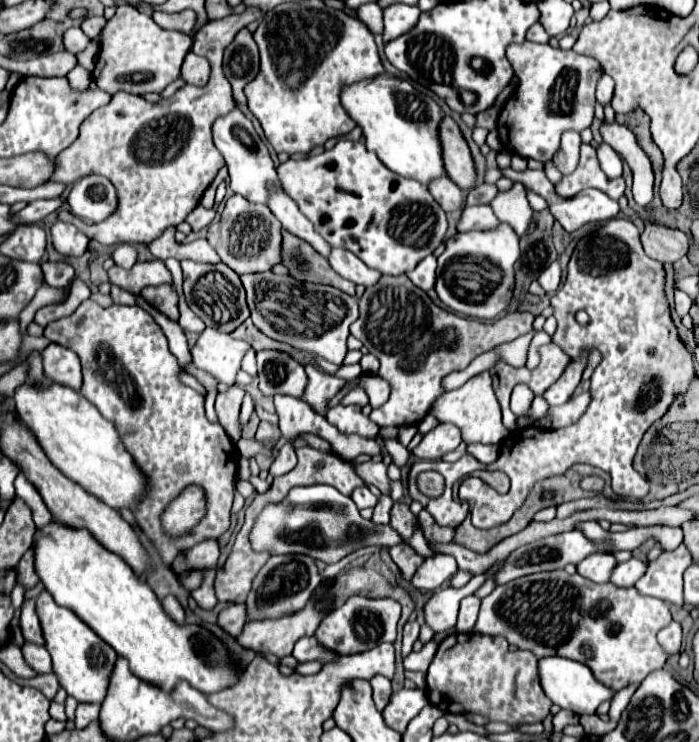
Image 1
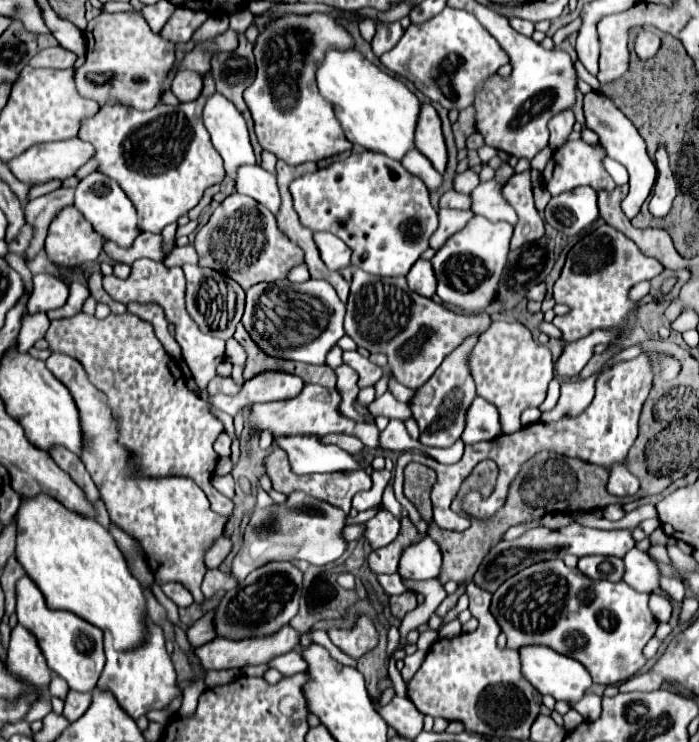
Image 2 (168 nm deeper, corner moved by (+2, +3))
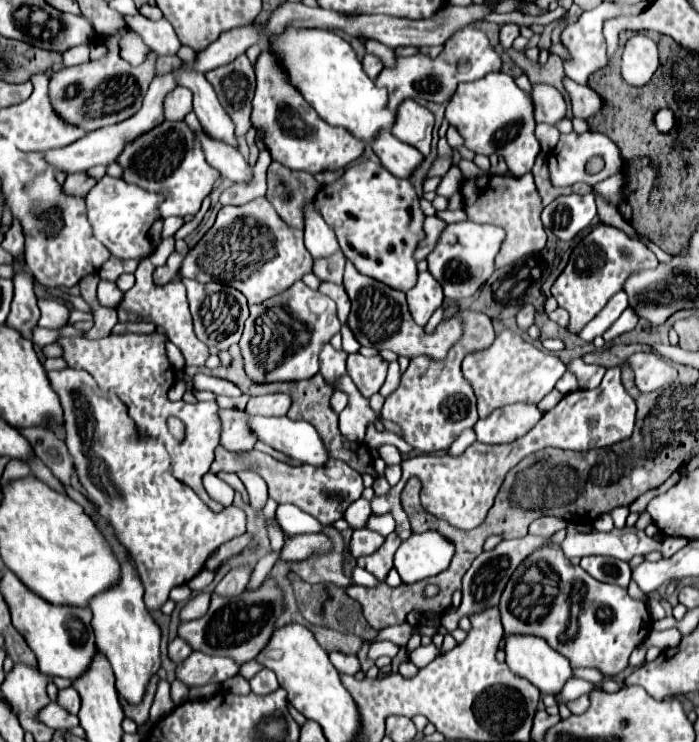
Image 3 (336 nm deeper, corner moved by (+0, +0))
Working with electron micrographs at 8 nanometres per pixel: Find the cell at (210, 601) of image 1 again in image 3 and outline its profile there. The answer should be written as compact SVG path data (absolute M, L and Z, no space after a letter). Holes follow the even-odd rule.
M65 367L59 371L49 371L47 377L57 395L61 395L67 433L65 441L69 453L75 459L79 483L87 491L89 499L95 503L99 515L105 517L109 525L115 529L117 539L133 555L137 563L137 573L145 587L147 609L159 609L167 601L169 591L177 585L189 583L203 569L205 561L211 557L213 551L217 551L223 543L231 541L233 537L245 533L247 515L243 509L237 509L233 505L225 507L221 513L215 513L197 497L197 493L191 487L175 479L169 471L171 459L163 443L159 439L141 437L137 433L135 421L127 415L127 407L119 399L115 405L113 401L99 397L97 383L87 371Z

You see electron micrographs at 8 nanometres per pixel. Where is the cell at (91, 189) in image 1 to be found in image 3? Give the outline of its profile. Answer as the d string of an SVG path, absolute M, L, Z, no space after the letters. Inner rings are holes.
M105 175L85 195L85 203L93 235L111 251L111 255L119 259L137 259L157 249L163 225L163 219L157 213L157 203L161 203L161 195L143 191L141 187L129 185L123 179L113 179Z

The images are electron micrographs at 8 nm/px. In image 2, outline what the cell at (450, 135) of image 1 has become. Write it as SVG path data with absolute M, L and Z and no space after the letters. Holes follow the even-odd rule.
M421 104L419 122L415 128L415 148L431 160L437 172L445 172L447 150L441 134L441 120L431 104Z

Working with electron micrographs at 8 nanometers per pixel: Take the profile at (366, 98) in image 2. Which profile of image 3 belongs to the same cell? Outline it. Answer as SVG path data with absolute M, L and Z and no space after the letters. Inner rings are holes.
M289 29L273 37L271 49L285 63L289 79L329 125L345 127L363 143L373 143L381 131L391 131L397 111L389 109L389 91L379 89L363 71L353 47L333 31Z

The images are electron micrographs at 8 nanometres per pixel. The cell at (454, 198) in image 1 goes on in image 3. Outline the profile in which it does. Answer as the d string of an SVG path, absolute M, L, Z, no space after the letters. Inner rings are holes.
M383 131L375 141L373 141L373 151L377 153L377 157L381 159L381 163L393 171L393 175L397 177L411 177L413 171L423 163L423 155L407 145L401 143L393 133Z

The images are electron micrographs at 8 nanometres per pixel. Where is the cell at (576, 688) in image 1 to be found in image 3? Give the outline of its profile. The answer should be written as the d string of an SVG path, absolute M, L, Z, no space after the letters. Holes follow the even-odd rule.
M505 635L505 653L507 653L507 665L509 669L523 677L529 679L541 695L559 695L569 679L573 679L573 669L565 657L561 657L557 651L553 651L545 639L539 637L525 637L525 635Z

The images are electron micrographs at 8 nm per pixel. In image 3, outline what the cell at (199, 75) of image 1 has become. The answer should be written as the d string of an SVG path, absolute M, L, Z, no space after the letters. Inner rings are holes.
M175 87L175 91L171 91L165 97L165 119L169 121L183 119L193 109L191 103L193 103L193 93L187 87Z

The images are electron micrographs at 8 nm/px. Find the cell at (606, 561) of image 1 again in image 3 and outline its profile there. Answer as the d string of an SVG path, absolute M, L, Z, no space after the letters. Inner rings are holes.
M591 555L591 557L581 559L581 567L601 583L627 587L631 581L631 567L629 567L629 563L625 563L621 559Z

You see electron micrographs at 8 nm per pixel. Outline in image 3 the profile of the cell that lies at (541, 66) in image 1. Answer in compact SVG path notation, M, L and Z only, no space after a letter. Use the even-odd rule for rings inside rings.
M489 73L477 81L471 81L471 83L461 83L451 99L451 103L447 105L447 111L445 111L445 117L449 119L449 123L453 127L457 127L457 131L461 133L461 137L465 139L465 147L475 151L475 153L481 153L481 155L501 155L505 157L505 163L507 167L511 169L513 175L521 177L525 173L531 171L533 163L535 163L535 157L539 155L541 147L539 147L539 141L535 137L535 105L533 105L533 97L531 93L525 93L523 89L517 87L517 83L513 81L513 77L505 75L505 73Z

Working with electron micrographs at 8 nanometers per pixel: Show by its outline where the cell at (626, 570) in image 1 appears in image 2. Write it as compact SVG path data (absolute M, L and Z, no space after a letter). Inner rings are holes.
M633 548L631 552L627 552L625 560L625 582L635 588L637 592L655 592L659 588L659 578L661 578L661 570L659 564L653 562L643 550Z

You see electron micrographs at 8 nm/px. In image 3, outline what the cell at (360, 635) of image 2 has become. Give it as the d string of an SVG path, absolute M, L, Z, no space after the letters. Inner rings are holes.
M331 651L329 653L329 659L331 663L341 671L341 673L347 673L347 675L355 675L359 671L359 659L355 659L355 655L345 655L341 651Z

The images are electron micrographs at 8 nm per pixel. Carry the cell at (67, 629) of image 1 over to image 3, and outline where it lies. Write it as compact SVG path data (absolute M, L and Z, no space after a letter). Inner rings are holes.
M5 571L1 579L1 593L11 609L11 619L15 629L25 637L27 645L37 655L39 671L49 677L65 677L69 681L79 679L91 665L97 647L91 627L91 611L79 607L59 607L51 605L31 589L27 589L13 571Z

